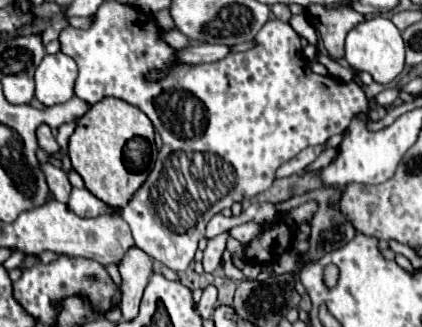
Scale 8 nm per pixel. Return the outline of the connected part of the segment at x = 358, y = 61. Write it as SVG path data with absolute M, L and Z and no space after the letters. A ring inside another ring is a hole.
M383 16L369 18L357 24L353 30L349 30L345 38L345 60L349 62L351 68L359 72L369 72L375 82L389 84L401 74L405 66L405 46L403 46L401 32L389 18Z

